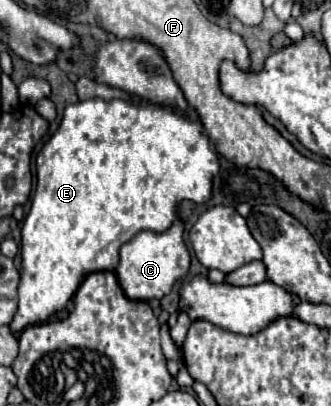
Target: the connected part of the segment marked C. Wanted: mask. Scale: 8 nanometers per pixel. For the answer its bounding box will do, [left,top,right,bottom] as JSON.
[115,221,191,301]

